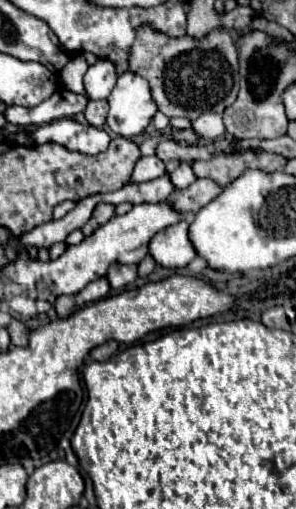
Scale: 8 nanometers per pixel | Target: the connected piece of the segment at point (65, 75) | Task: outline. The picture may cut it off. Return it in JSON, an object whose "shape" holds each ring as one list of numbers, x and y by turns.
{"shape":[[81,54,73,56,71,62,59,72,61,84,63,84,67,90,71,90,71,92,85,94,85,90,83,90,83,76,85,76,87,68,89,68,89,64,87,64,87,60,85,60]]}

